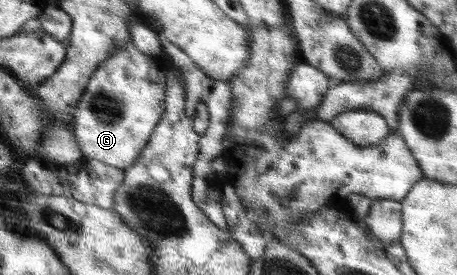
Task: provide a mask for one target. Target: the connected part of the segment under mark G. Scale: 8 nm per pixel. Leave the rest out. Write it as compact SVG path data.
M132 43L117 49L109 59L97 66L92 79L89 79L88 85L85 86L84 93L77 100L71 120L71 133L77 139L81 155L119 170L132 167L165 113L166 87L167 78L164 75L163 65L157 58L139 51Z

